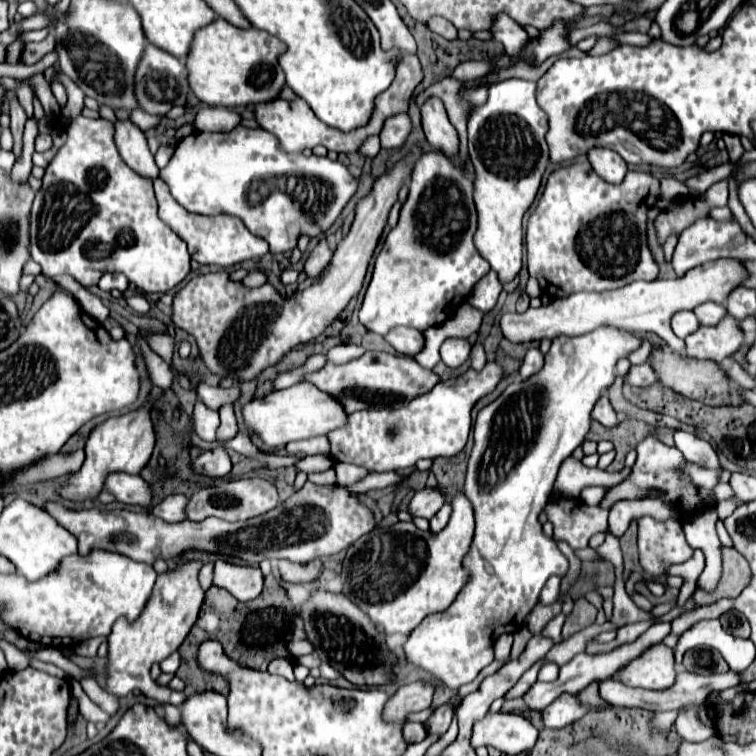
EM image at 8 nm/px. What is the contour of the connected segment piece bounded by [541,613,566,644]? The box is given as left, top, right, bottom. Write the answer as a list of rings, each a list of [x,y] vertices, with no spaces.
[[[563,613],[558,614],[543,628],[541,634],[544,637],[552,638],[554,644],[558,644],[562,641],[562,626],[565,622],[565,615]]]

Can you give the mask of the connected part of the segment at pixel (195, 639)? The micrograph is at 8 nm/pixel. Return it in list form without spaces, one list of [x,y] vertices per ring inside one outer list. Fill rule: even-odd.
[[[274,576],[266,578],[262,596],[258,600],[252,600],[246,604],[240,604],[238,600],[234,600],[234,596],[230,596],[226,590],[212,586],[206,592],[204,604],[202,604],[194,628],[186,636],[182,648],[178,650],[182,656],[182,664],[176,672],[176,676],[186,682],[184,692],[188,696],[192,696],[194,692],[202,694],[202,692],[214,690],[218,694],[228,696],[228,680],[220,674],[206,672],[198,664],[198,648],[206,640],[218,640],[228,658],[232,658],[234,662],[238,662],[244,668],[252,668],[252,670],[260,670],[260,672],[264,672],[266,666],[276,658],[292,660],[292,654],[286,648],[286,644],[292,640],[292,622],[288,620],[288,612],[290,612],[290,600],[286,596],[286,590],[276,582]],[[280,634],[282,634],[282,648],[278,648]]]

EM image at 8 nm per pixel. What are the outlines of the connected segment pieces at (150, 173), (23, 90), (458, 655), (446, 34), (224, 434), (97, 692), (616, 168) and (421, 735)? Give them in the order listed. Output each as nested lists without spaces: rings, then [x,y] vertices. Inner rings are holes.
[[[128,120],[128,122],[116,122],[116,144],[122,160],[142,178],[156,180],[158,178],[158,166],[154,164],[154,156],[148,150],[144,134]]]
[[[22,80],[22,82],[18,84],[18,88],[16,88],[16,96],[18,96],[22,108],[26,110],[26,114],[32,118],[32,96],[34,96],[34,94],[32,94],[30,84],[28,84],[26,80]]]
[[[602,326],[594,332],[574,338],[556,336],[546,354],[544,368],[536,376],[510,384],[500,398],[478,412],[474,426],[474,448],[468,460],[464,484],[464,494],[472,502],[476,516],[474,542],[470,556],[464,560],[464,568],[470,572],[470,582],[446,612],[426,616],[426,620],[422,620],[422,624],[408,636],[404,652],[410,664],[434,674],[452,690],[470,684],[482,668],[494,661],[494,640],[504,634],[506,628],[508,632],[516,632],[524,624],[526,616],[538,606],[546,580],[552,574],[566,574],[568,560],[558,550],[554,540],[542,534],[538,516],[550,498],[562,462],[586,440],[592,410],[600,396],[614,384],[618,360],[628,358],[640,346],[642,340],[636,338],[634,332],[614,326]]]
[[[434,18],[434,20],[430,20],[428,28],[430,28],[434,34],[440,34],[440,36],[446,38],[446,40],[456,40],[456,38],[458,38],[458,30],[456,30],[448,20]]]
[[[226,404],[226,406],[220,408],[220,428],[218,428],[216,440],[226,442],[226,440],[234,438],[236,432],[238,432],[238,426],[236,426],[234,408],[232,408],[232,404]]]
[[[83,678],[80,684],[88,697],[109,715],[114,715],[120,709],[115,696],[105,691],[93,678]]]
[[[594,148],[588,152],[588,158],[590,158],[590,164],[596,170],[596,174],[610,184],[620,184],[628,172],[626,162],[614,150]]]
[[[410,722],[410,724],[406,724],[406,728],[404,728],[404,736],[406,736],[406,740],[412,744],[412,742],[422,742],[422,740],[428,736],[428,732],[426,732],[426,726],[424,726],[424,724]]]

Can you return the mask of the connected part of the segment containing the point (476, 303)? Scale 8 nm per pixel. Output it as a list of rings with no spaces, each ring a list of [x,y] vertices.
[[[490,270],[486,276],[480,278],[480,282],[474,286],[474,292],[468,296],[470,304],[474,308],[478,308],[482,314],[488,314],[494,306],[496,306],[496,300],[502,292],[502,286],[498,284],[498,276],[496,272]]]

